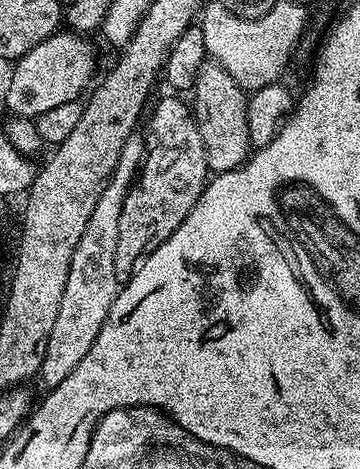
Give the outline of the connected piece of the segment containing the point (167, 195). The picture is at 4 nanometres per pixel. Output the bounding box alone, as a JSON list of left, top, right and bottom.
[114,94,210,282]

